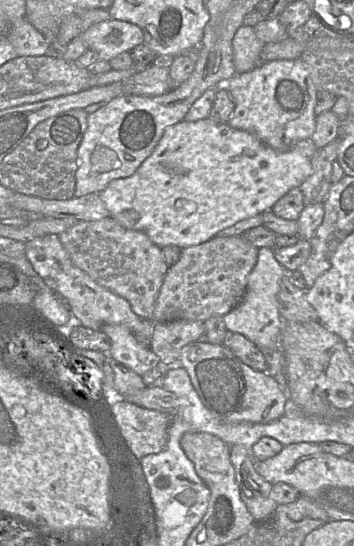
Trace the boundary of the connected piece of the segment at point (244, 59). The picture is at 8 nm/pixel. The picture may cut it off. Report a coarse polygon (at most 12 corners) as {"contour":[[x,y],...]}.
{"contour":[[241,25],[233,37],[236,72],[264,62],[264,45],[252,26]]}

